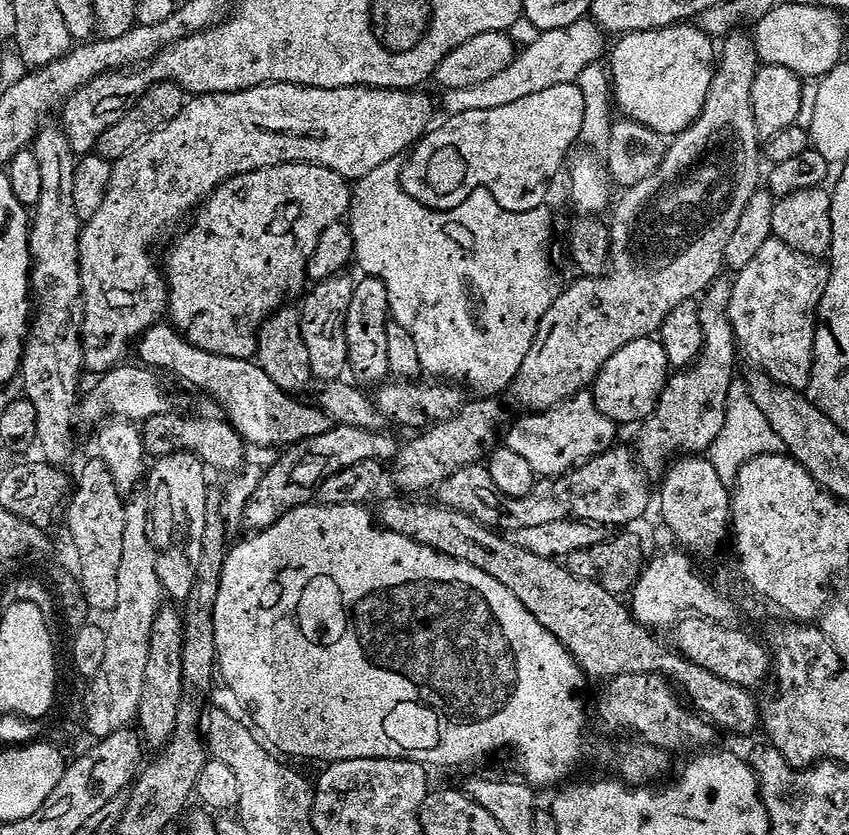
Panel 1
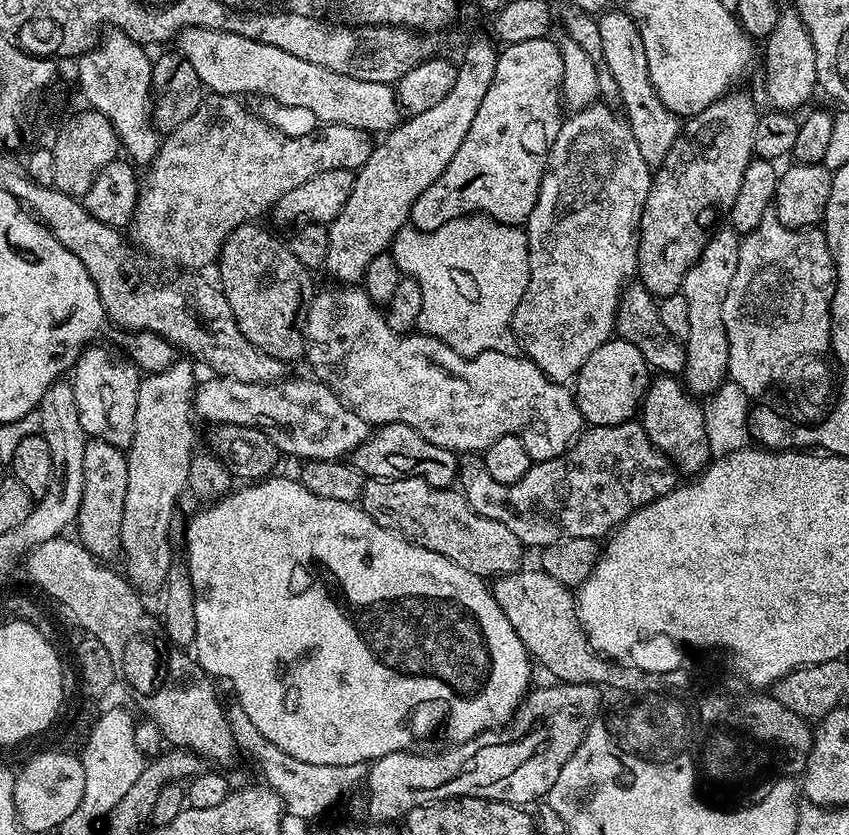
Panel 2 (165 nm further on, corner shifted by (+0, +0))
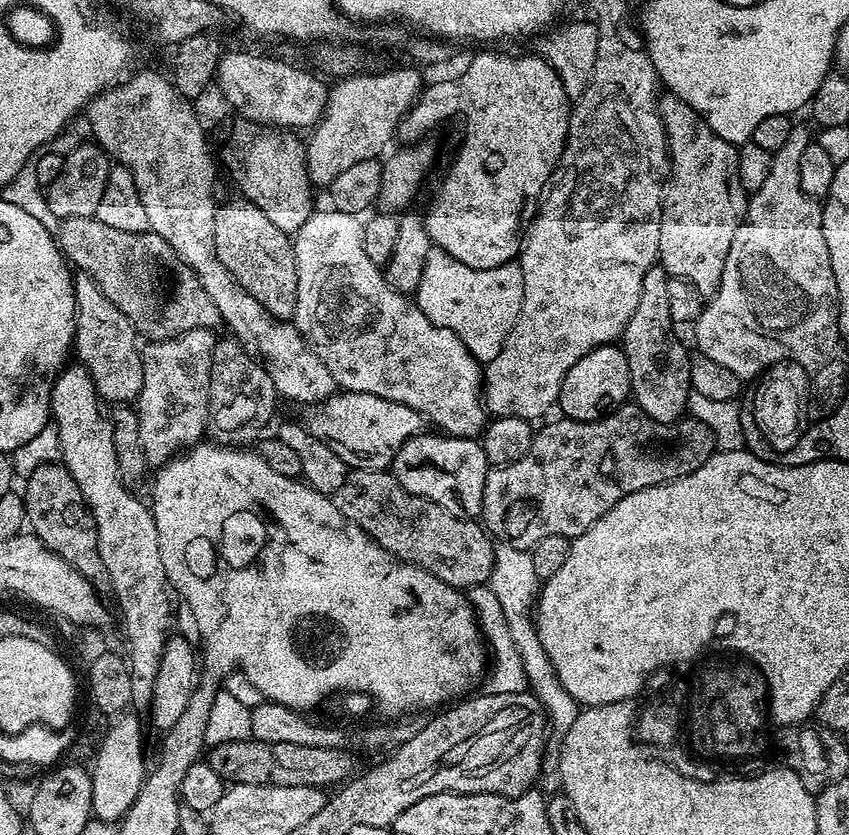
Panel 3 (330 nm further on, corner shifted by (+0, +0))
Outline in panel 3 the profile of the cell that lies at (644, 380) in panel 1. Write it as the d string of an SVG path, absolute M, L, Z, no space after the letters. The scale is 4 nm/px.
M603 344L570 366L570 374L562 378L558 408L564 411L561 413L569 420L601 420L623 404L629 403L631 394L630 366L626 366L623 347Z

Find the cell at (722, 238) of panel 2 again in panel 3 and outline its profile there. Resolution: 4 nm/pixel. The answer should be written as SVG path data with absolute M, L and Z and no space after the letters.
M671 94L659 97L658 107L668 136L668 158L670 171L664 188L662 222L660 223L660 254L658 262L669 277L686 280L698 290L698 294L711 298L722 282L722 266L726 266L726 254L730 254L730 242L738 234L738 226L744 222L748 210L748 196L738 174L737 145L726 142L710 130L710 126L682 98Z

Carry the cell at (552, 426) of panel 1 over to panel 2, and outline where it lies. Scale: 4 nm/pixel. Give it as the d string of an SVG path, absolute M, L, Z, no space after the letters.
M337 283L332 287L336 288L324 288L321 292L319 289L307 301L306 311L302 317L304 356L306 357L306 361L308 360L309 366L312 367L311 375L319 380L320 383L325 384L347 408L354 410L354 414L358 414L358 418L362 418L368 425L405 424L414 430L418 430L418 434L422 434L422 438L434 442L434 446L442 446L446 450L457 454L463 454L465 452L480 454L498 438L517 436L522 442L522 446L526 446L526 450L530 454L533 462L561 456L575 442L577 436L580 435L582 429L585 427L584 416L578 410L573 389L563 384L555 384L553 380L546 378L542 374L542 370L538 370L538 366L534 366L534 362L528 359L527 356L513 354L511 352L483 352L477 356L460 356L454 350L450 350L450 346L446 346L442 341L433 336L405 334L390 330L388 317L382 311L381 305L375 304L364 293L363 287L349 286L342 283Z

